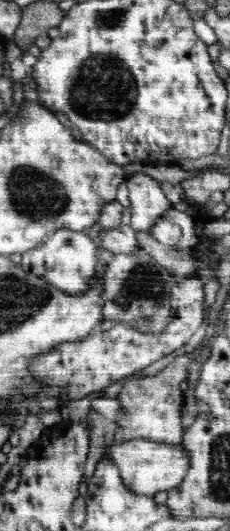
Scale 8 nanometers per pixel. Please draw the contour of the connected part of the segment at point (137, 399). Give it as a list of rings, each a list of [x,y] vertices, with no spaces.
[[[182,354],[173,358],[170,364],[166,364],[155,376],[144,376],[144,378],[134,378],[134,380],[125,381],[120,393],[116,396],[121,404],[121,414],[118,419],[118,430],[114,436],[114,443],[122,445],[127,441],[135,439],[158,441],[166,444],[182,445],[182,406],[184,406],[184,396],[180,389],[180,382],[188,378],[187,369],[189,367],[189,354]]]

